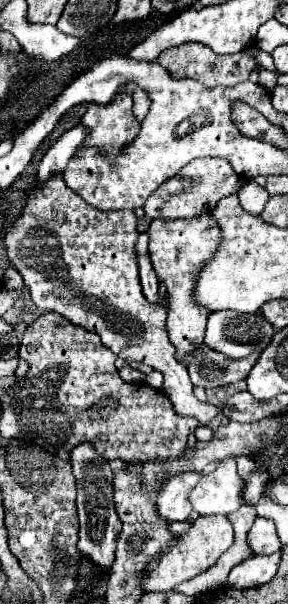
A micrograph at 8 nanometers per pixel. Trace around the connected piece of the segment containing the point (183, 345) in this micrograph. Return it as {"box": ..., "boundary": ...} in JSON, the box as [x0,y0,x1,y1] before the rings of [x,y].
{"box":[148,213,218,361],"boundary":[[[210,213],[194,217],[194,219],[154,219],[148,229],[150,235],[150,259],[154,265],[154,271],[160,281],[166,283],[168,287],[168,297],[170,297],[170,311],[168,311],[168,335],[170,341],[176,347],[178,361],[182,361],[192,347],[198,347],[204,343],[204,329],[206,329],[206,319],[210,315],[208,309],[198,307],[192,301],[192,289],[194,289],[194,279],[196,273],[200,271],[200,265],[208,259],[208,255],[214,255],[218,247],[218,225]]]}

